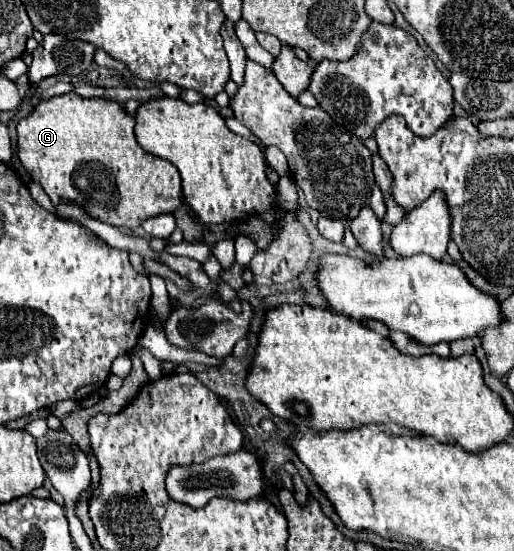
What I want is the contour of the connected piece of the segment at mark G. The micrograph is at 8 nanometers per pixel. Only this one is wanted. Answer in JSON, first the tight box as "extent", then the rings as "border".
{"extent":[18,94,182,228],"border":[[[60,94],[40,102],[34,112],[18,124],[18,158],[34,182],[42,184],[52,204],[70,202],[82,206],[104,224],[138,228],[146,218],[174,212],[182,202],[182,182],[174,164],[144,152],[134,138],[134,116],[126,114],[120,102],[102,98],[80,98],[78,94]]]}

